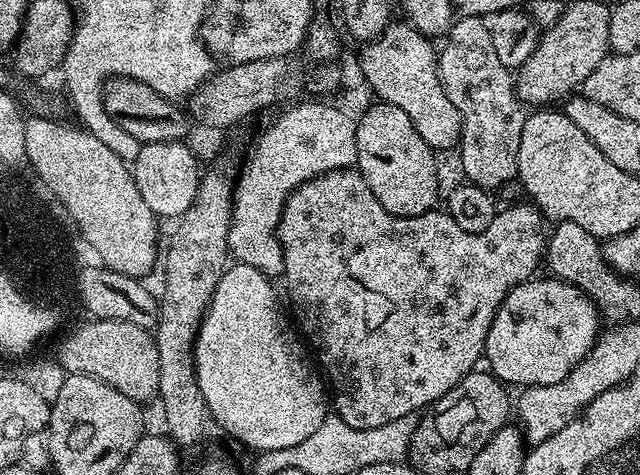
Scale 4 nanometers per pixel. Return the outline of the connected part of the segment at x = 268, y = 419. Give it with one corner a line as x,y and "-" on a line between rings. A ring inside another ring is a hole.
234,261
226,265
193,341
193,367
209,414
220,429
222,426
231,437
250,446
253,452
292,448
307,440
307,436
311,436
311,432
323,424
327,413
326,383
306,343
291,325
286,307
282,299
281,302
277,299
273,285
267,275
259,272
259,268
251,268
251,264

